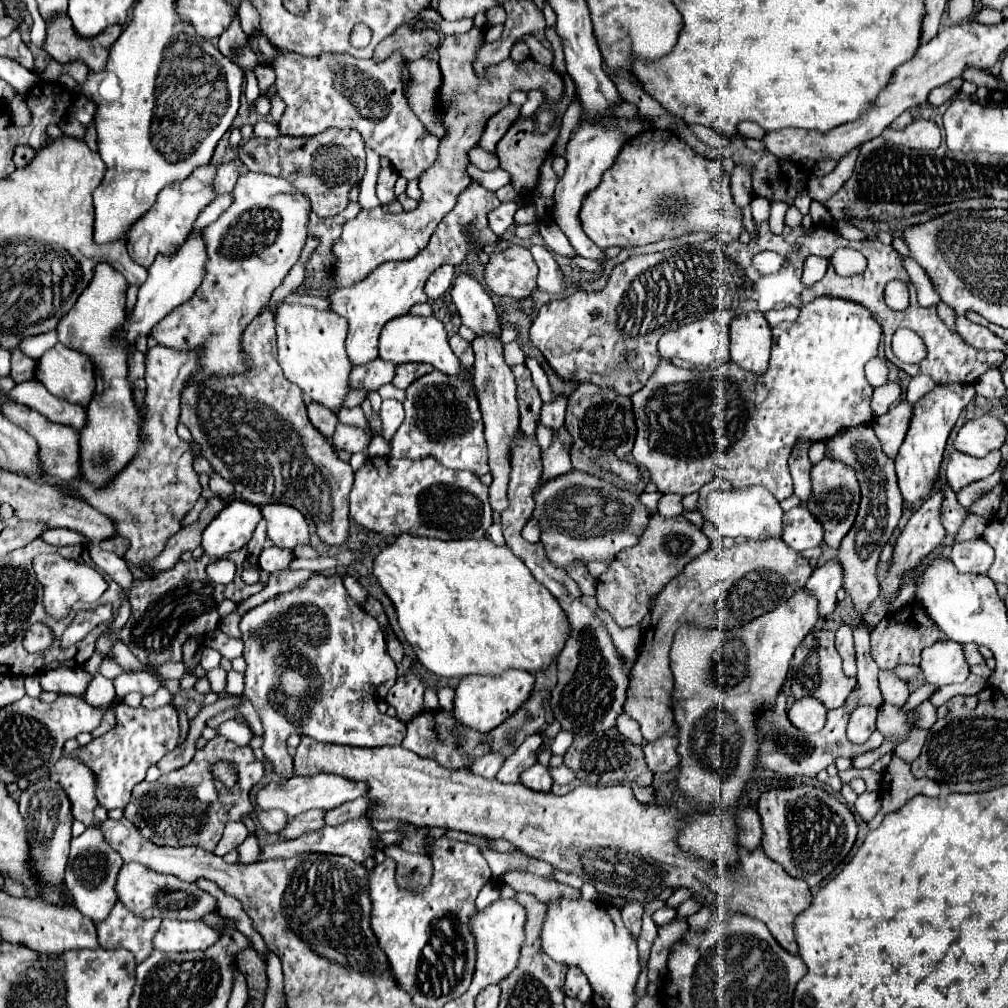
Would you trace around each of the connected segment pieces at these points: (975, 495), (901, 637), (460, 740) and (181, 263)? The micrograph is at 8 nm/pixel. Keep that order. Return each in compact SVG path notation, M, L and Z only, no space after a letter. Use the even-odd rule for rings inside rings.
M993 472L989 478L981 480L981 482L973 482L973 484L969 484L969 486L961 488L961 490L957 492L957 500L961 502L961 506L969 508L969 506L973 506L985 492L989 492L989 490L991 490L995 484L999 484L999 482L1001 482L1001 474L999 474L999 472Z
M917 602L909 604L907 608L891 614L891 616L885 616L871 634L871 656L873 656L873 660L877 662L877 666L881 670L891 670L897 664L919 664L921 650L931 646L939 638L943 638L943 634L921 634L929 628L935 628L935 622L927 616L925 608Z
M425 710L421 716L409 722L407 736L401 742L403 748L415 752L417 756L433 758L441 766L453 768L453 770L465 768L471 764L471 760L489 754L489 744L491 742L487 742L487 734L477 732L477 730L467 730L467 726L461 726L461 722L457 722L457 718L453 718L453 714L445 710L437 710L437 712Z
M197 230L197 234L189 232L189 238L185 238L185 242L173 254L159 254L155 258L155 262L149 268L149 276L147 276L145 284L139 288L133 316L129 316L125 322L127 344L133 344L139 334L149 336L151 328L163 316L167 316L167 312L171 312L179 304L187 302L195 294L197 286L201 284L201 276L205 276L205 262L207 262L205 240L201 238L201 234L203 234L203 230Z

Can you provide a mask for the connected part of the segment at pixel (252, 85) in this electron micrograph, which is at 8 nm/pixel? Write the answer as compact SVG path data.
M249 70L245 72L245 96L249 100L249 104L253 104L253 100L259 96L259 88L257 88L257 78L255 74Z

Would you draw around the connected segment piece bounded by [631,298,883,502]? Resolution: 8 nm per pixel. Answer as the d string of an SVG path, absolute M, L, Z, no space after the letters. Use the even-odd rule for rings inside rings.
M815 298L813 302L809 302L809 306L801 308L801 314L795 322L783 322L779 326L773 328L773 348L771 348L771 362L765 374L757 376L757 374L749 374L745 370L741 370L737 364L727 362L721 364L719 368L709 368L703 372L697 370L683 370L673 366L671 362L661 362L659 368L655 370L655 374L649 378L649 382L631 396L633 400L633 412L635 412L635 420L637 420L637 438L635 438L635 446L633 446L633 458L637 460L639 466L647 468L651 472L653 482L657 484L659 492L677 492L677 494L691 494L691 492L699 492L699 488L707 482L711 482L713 478L725 478L733 484L733 488L745 488L745 486L763 486L767 488L779 502L789 498L793 494L793 482L791 482L791 474L787 468L787 460L789 454L793 450L793 446L799 440L805 442L823 442L833 438L837 432L841 432L843 428L855 428L861 424L871 424L875 414L871 410L871 398L874 388L869 385L863 366L871 360L877 358L879 354L879 342L881 342L881 322L873 316L871 310L865 310L865 306L859 306L859 302L845 302L845 298Z

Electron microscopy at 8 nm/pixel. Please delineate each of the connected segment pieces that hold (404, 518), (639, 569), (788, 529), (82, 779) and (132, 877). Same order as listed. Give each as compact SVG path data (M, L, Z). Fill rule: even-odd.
M369 456L355 472L349 516L357 524L391 538L403 532L439 540L485 538L487 528L493 524L487 486L473 472L449 470L433 458L413 462Z
M653 514L643 534L639 536L639 542L631 548L625 548L613 560L609 570L599 576L595 590L599 608L609 612L621 628L641 624L651 610L653 596L657 596L657 592L661 592L671 578L681 574L685 564L689 564L705 550L709 550L709 538L683 516L665 518L661 514Z
M797 506L785 512L783 542L789 548L797 552L819 548L823 546L823 536L825 536L825 530L821 526L821 520L815 514L811 514L807 508Z
M61 758L51 770L51 780L55 780L67 794L71 802L73 818L91 826L95 822L93 810L97 808L95 798L95 776L89 766L73 758Z
M123 864L117 876L117 898L125 904L125 908L141 918L175 918L175 920L195 920L207 914L213 914L217 908L217 900L201 890L195 882L187 884L175 878L173 874L161 874L157 870L149 870L141 864Z

